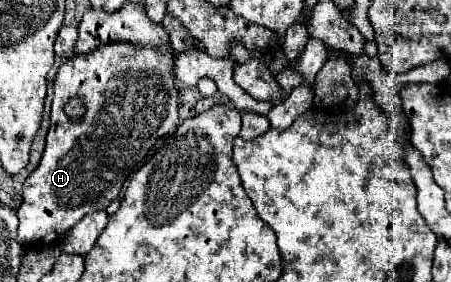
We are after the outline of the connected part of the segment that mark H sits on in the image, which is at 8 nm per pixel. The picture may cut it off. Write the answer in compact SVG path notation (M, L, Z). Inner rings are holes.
M109 43L107 47L77 55L59 67L53 81L51 127L47 133L45 151L37 169L23 183L23 203L17 211L19 245L55 245L61 235L65 235L65 231L79 223L87 213L107 209L109 203L119 197L121 187L129 177L129 169L141 165L155 141L177 127L179 87L173 79L173 71L169 71L169 63L173 63L173 51L149 51L129 43ZM71 99L81 99L85 103L85 115L77 121L67 117L63 111L65 103Z

